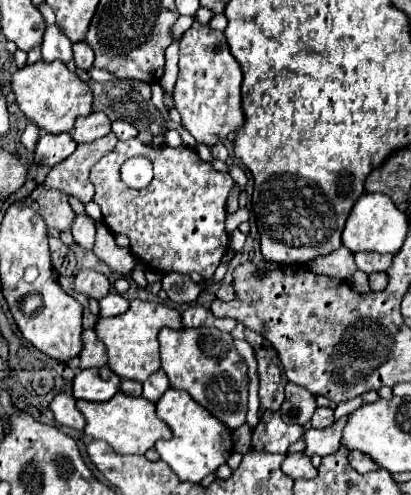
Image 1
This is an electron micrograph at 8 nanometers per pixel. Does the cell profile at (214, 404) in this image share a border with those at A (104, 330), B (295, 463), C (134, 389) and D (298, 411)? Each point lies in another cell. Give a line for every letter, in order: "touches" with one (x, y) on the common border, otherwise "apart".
A: touches (158, 340)
B: apart
C: apart
D: apart

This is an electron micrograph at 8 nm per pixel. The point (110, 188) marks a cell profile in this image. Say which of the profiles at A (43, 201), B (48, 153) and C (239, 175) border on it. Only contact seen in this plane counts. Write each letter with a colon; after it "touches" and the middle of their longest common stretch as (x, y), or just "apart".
A: apart
B: apart
C: touches (231, 177)

